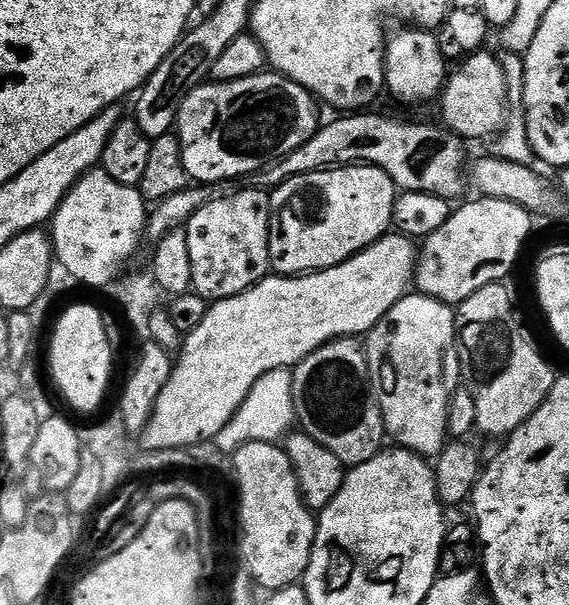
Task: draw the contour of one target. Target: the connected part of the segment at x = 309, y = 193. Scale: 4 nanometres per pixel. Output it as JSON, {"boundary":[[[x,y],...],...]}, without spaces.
{"boundary":[[[346,165],[298,177],[286,177],[269,198],[269,263],[274,274],[295,277],[342,265],[390,232],[399,190],[393,180],[373,165]]]}

